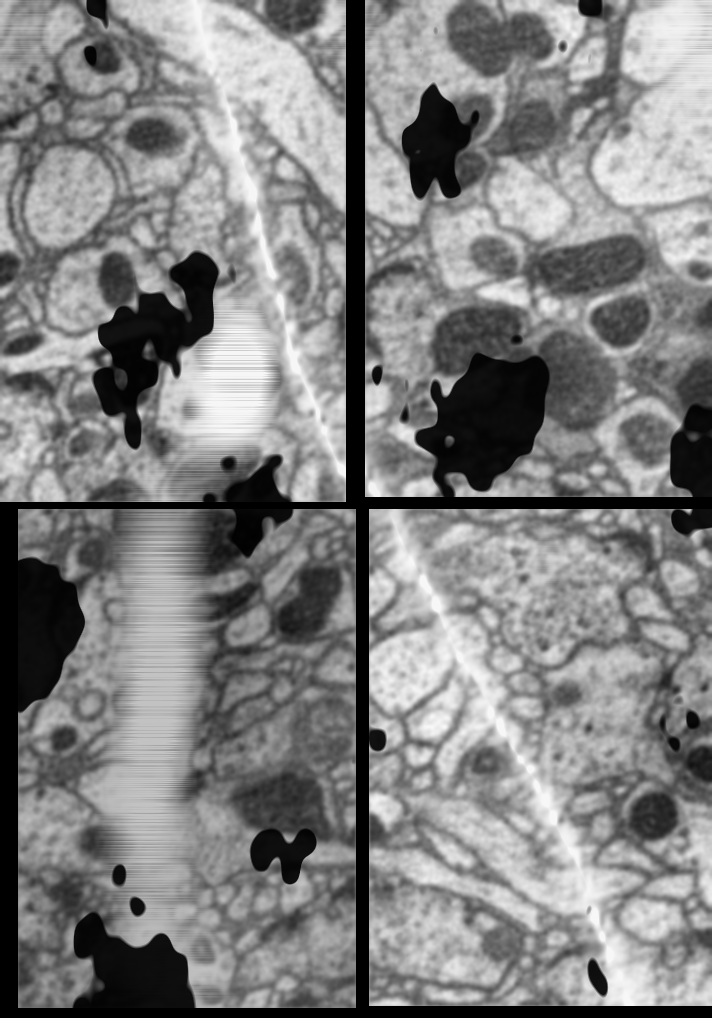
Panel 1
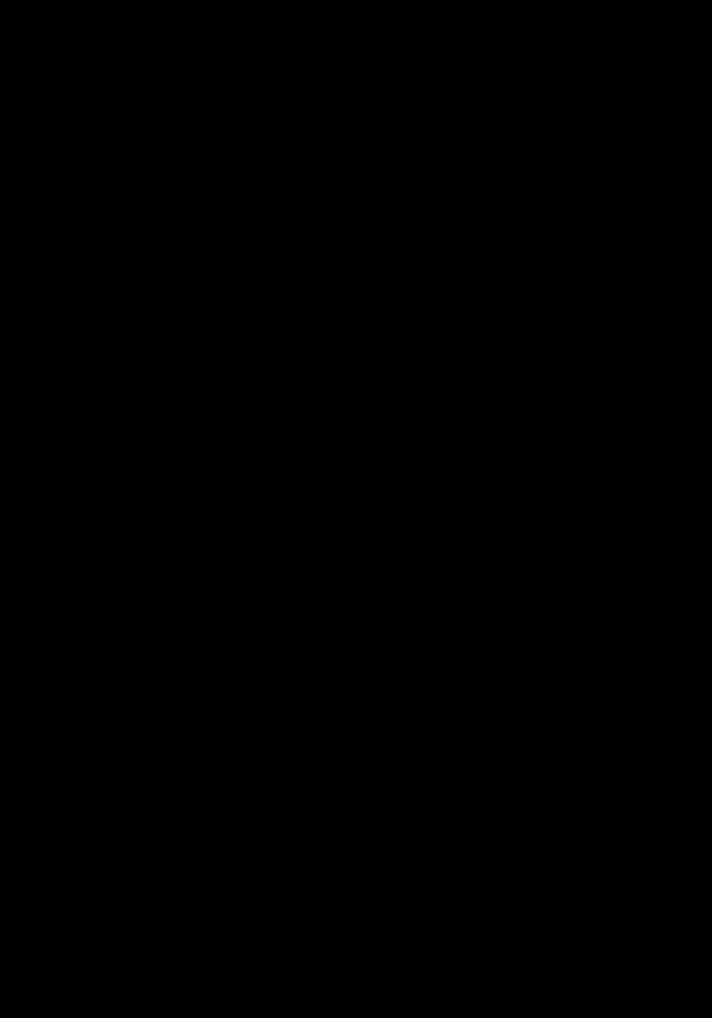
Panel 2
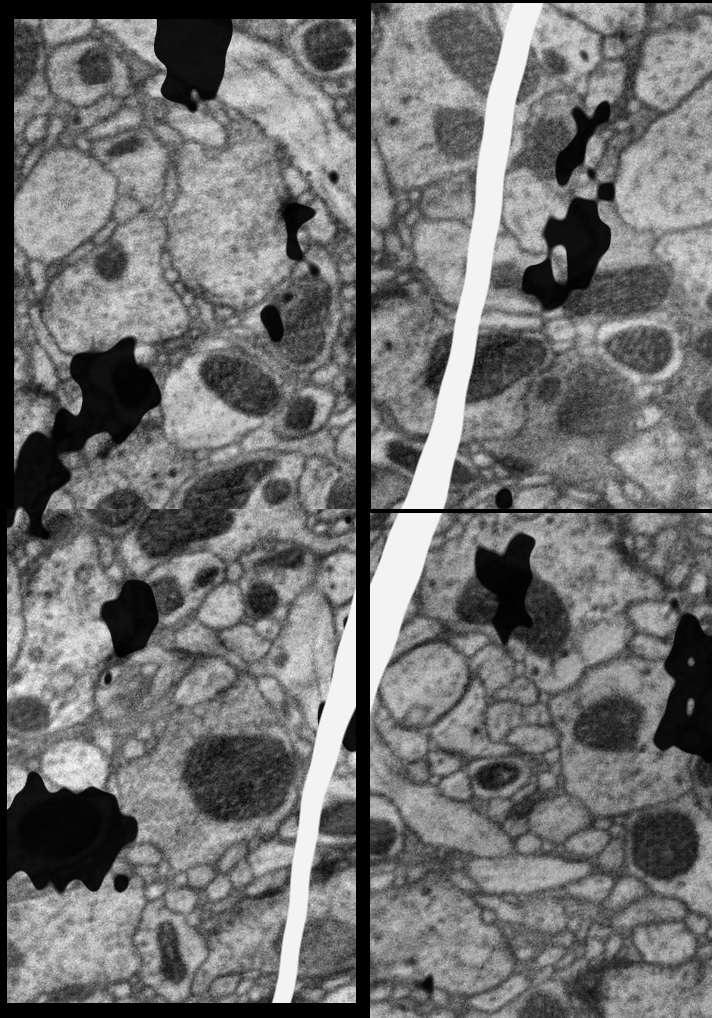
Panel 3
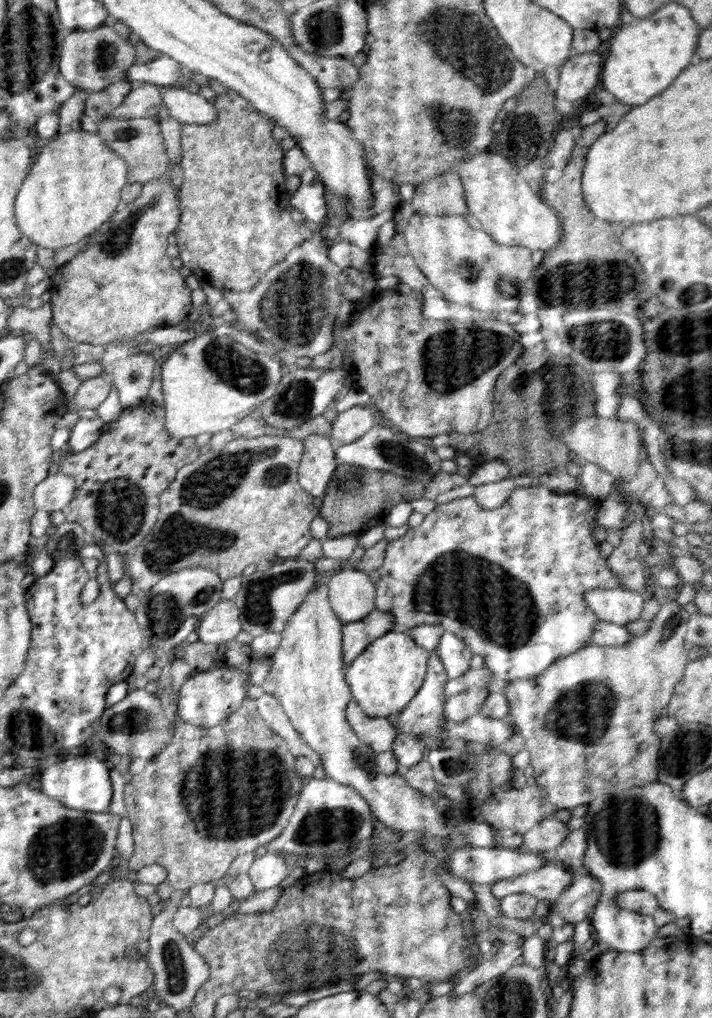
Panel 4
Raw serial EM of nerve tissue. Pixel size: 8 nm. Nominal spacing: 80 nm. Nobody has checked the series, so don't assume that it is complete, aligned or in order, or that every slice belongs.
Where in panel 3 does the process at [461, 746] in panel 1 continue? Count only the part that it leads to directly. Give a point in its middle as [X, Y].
[502, 716]

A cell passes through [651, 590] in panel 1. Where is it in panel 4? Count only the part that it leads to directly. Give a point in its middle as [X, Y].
[620, 606]

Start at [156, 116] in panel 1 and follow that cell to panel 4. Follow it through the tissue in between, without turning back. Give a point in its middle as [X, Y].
[139, 143]

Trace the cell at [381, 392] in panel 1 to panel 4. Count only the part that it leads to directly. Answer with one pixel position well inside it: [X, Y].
[349, 426]

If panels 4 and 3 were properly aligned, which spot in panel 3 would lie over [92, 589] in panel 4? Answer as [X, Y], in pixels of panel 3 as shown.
[85, 570]

